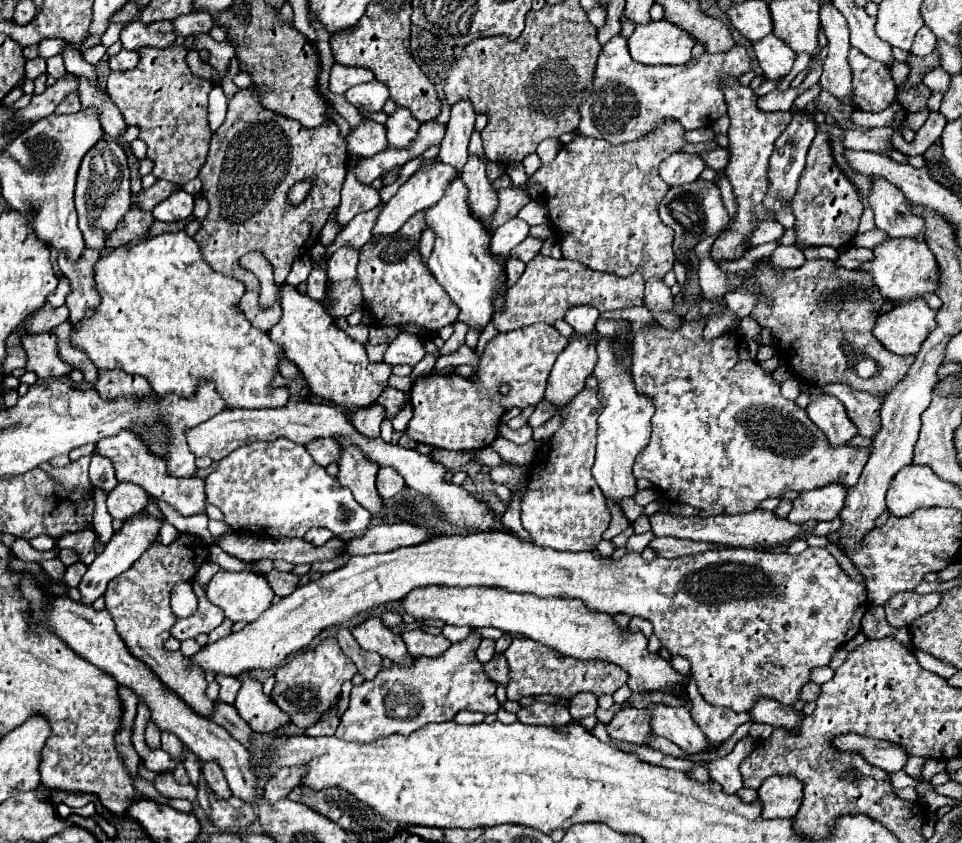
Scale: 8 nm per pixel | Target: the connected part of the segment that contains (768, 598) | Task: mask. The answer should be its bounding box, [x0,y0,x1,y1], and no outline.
[190,531,868,711]

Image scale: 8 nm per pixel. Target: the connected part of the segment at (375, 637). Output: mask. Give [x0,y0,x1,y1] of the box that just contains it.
[352,617,414,665]

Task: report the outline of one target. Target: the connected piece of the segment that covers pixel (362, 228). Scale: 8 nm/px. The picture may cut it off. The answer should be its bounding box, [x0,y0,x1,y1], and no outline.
[324,203,384,259]

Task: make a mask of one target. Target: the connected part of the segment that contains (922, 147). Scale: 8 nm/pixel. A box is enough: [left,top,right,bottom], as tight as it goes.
[892,111,946,155]

